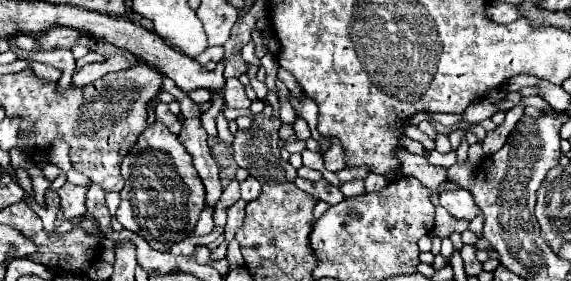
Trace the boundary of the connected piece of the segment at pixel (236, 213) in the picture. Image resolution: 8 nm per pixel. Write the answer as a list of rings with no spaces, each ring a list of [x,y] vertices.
[[[237,200],[233,206],[227,208],[227,226],[225,226],[225,240],[227,242],[235,236],[237,228],[241,226],[241,220],[245,218],[245,204],[247,204],[245,200]]]

